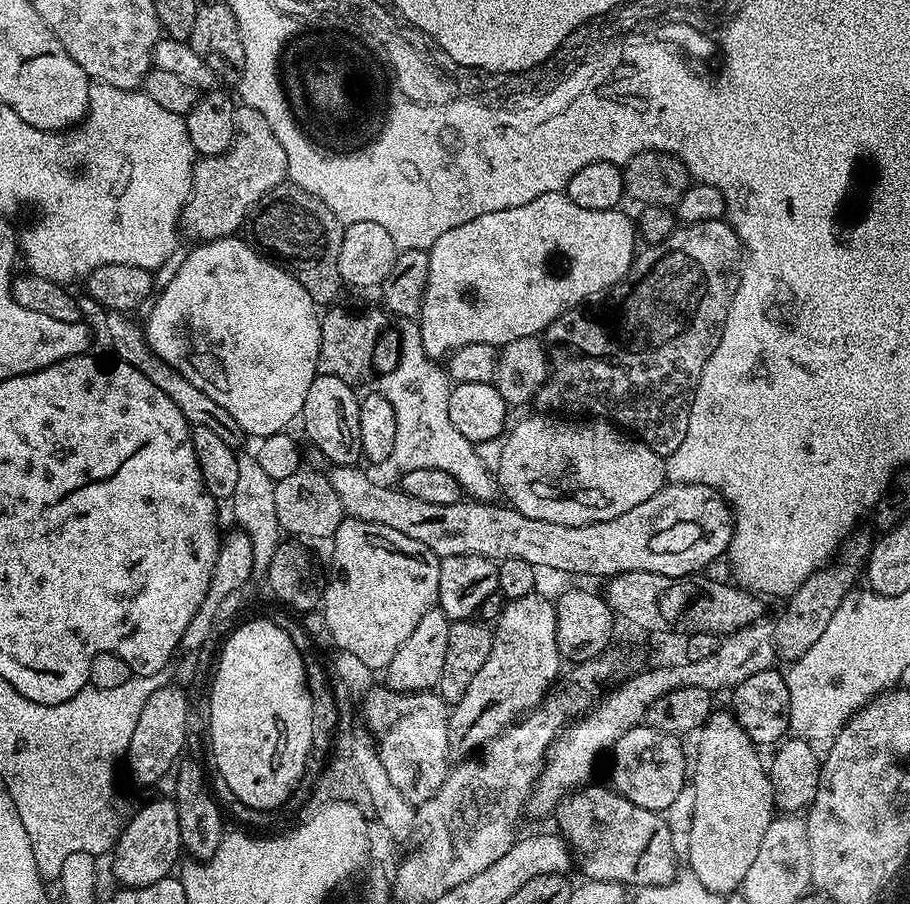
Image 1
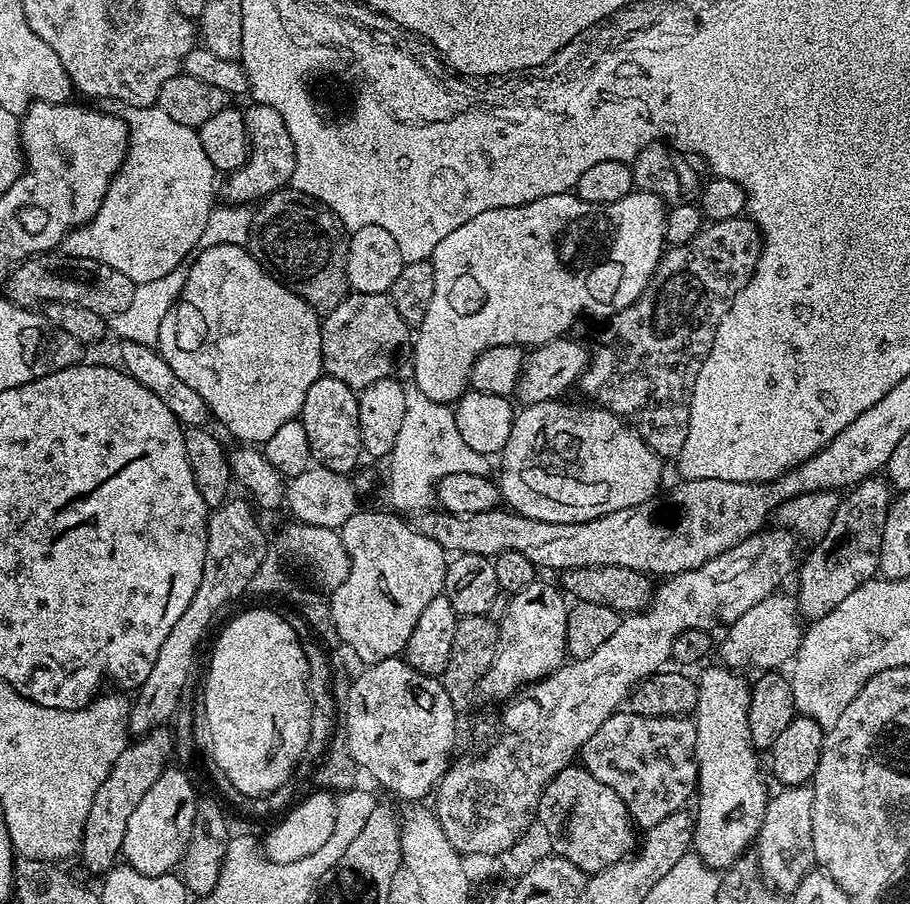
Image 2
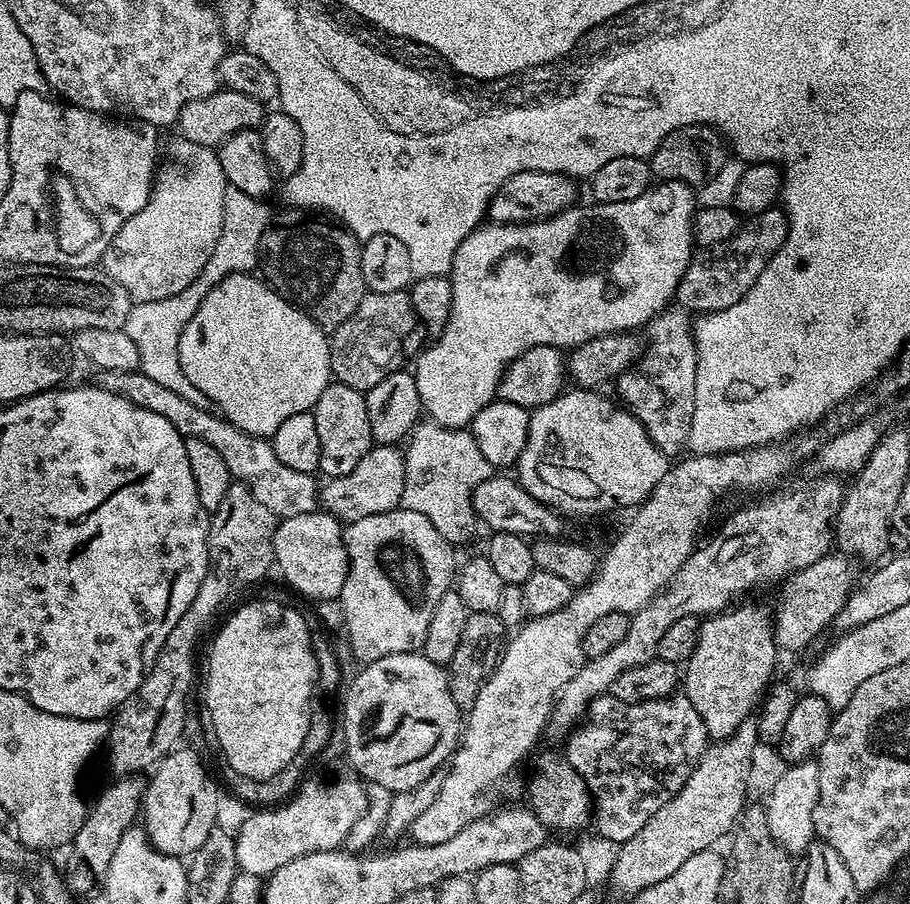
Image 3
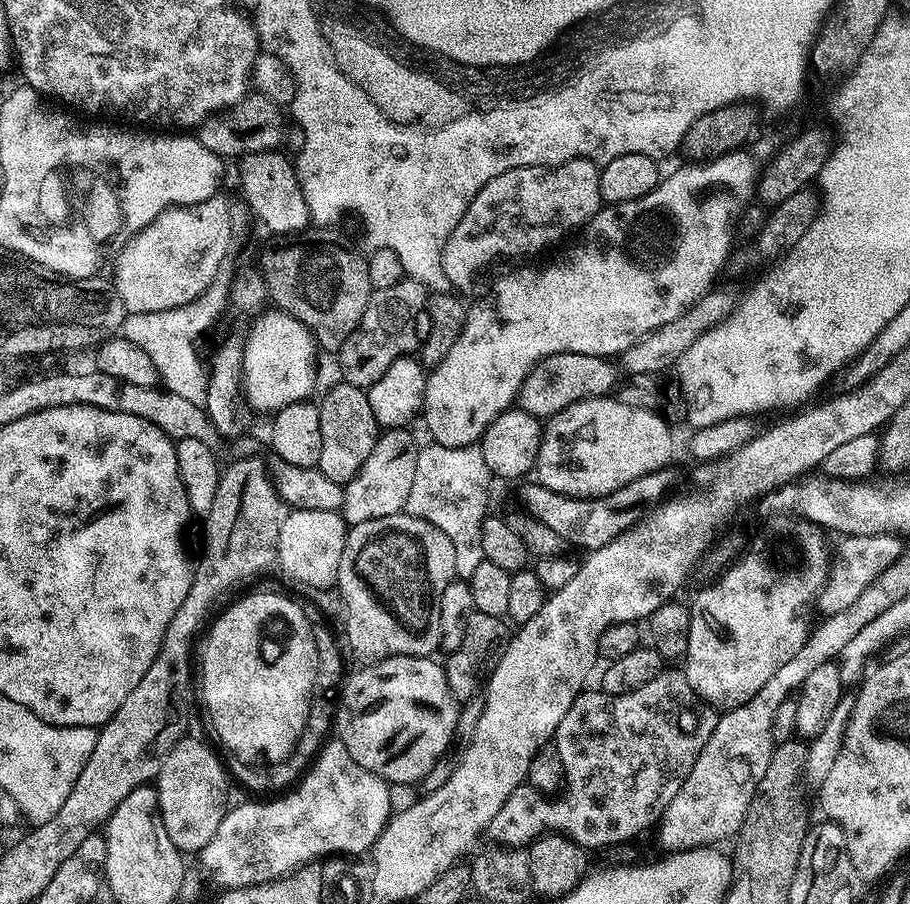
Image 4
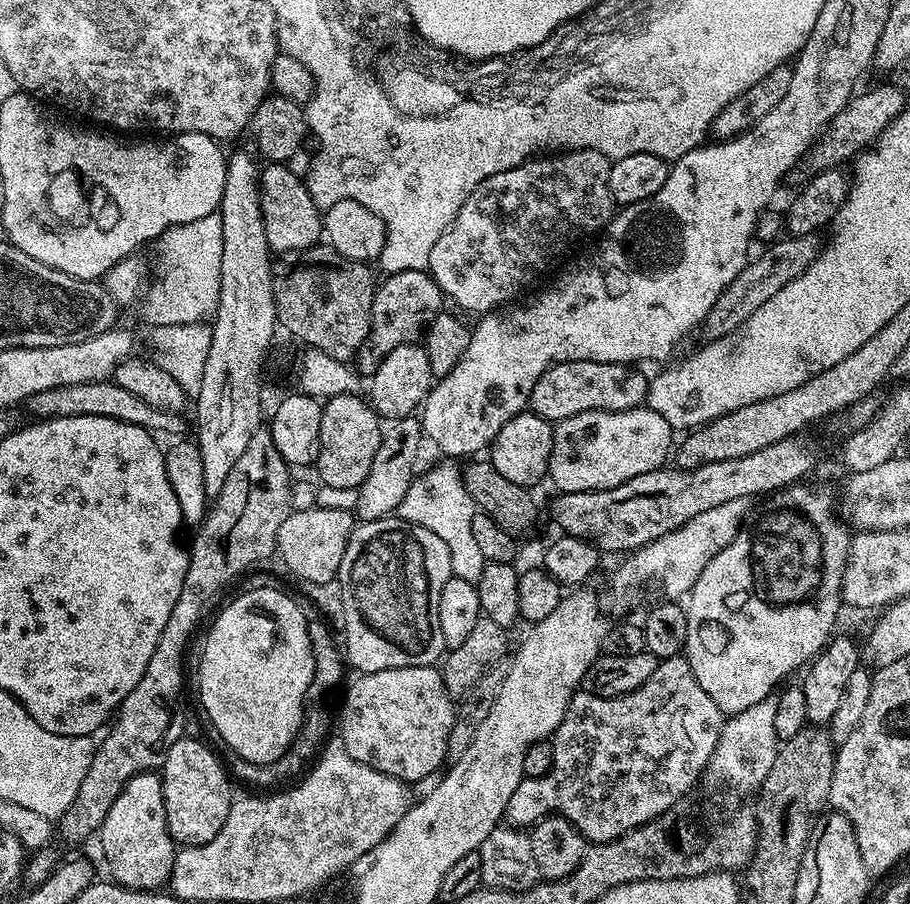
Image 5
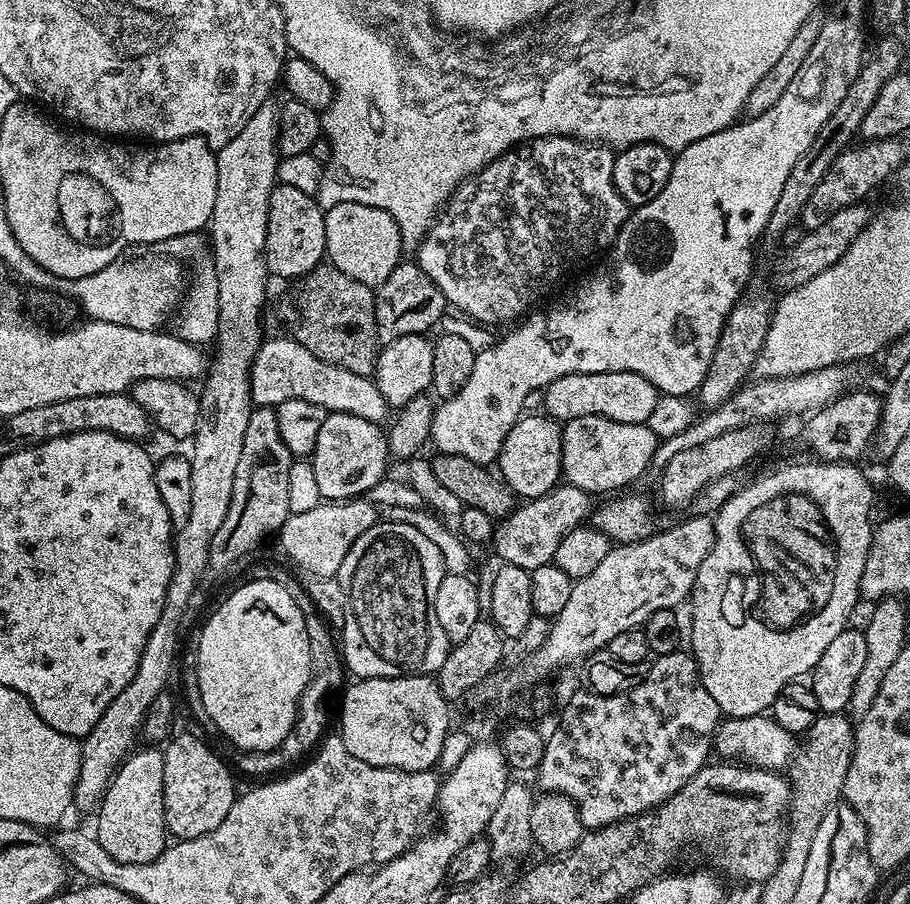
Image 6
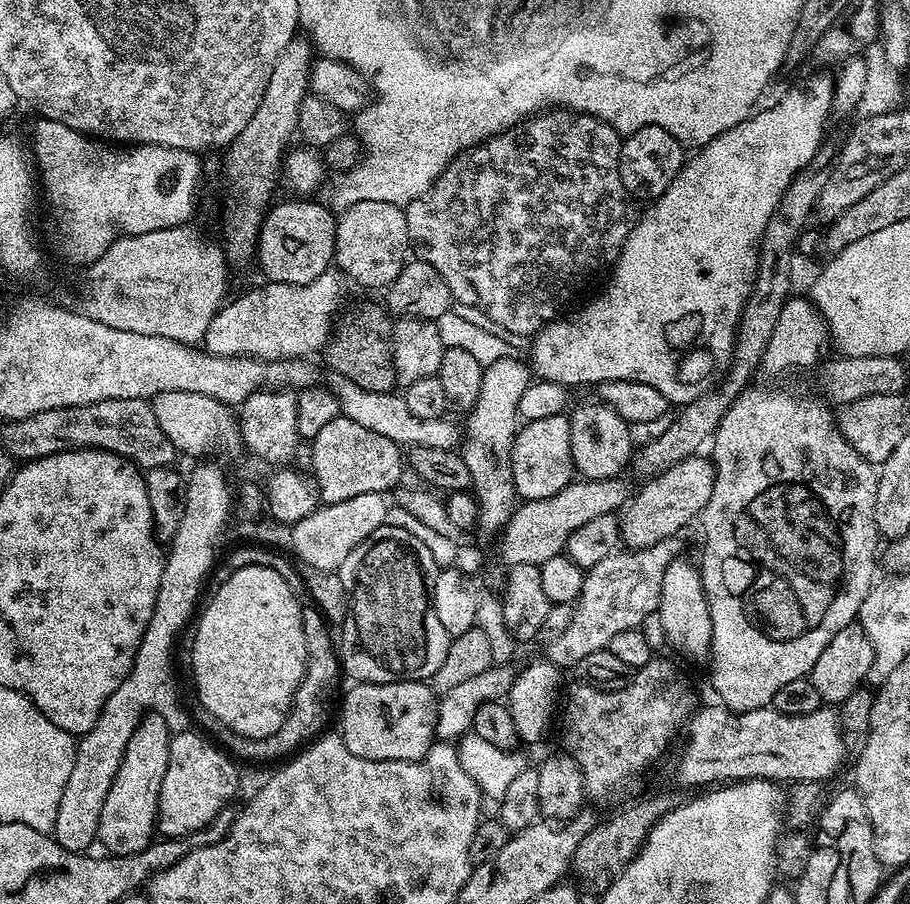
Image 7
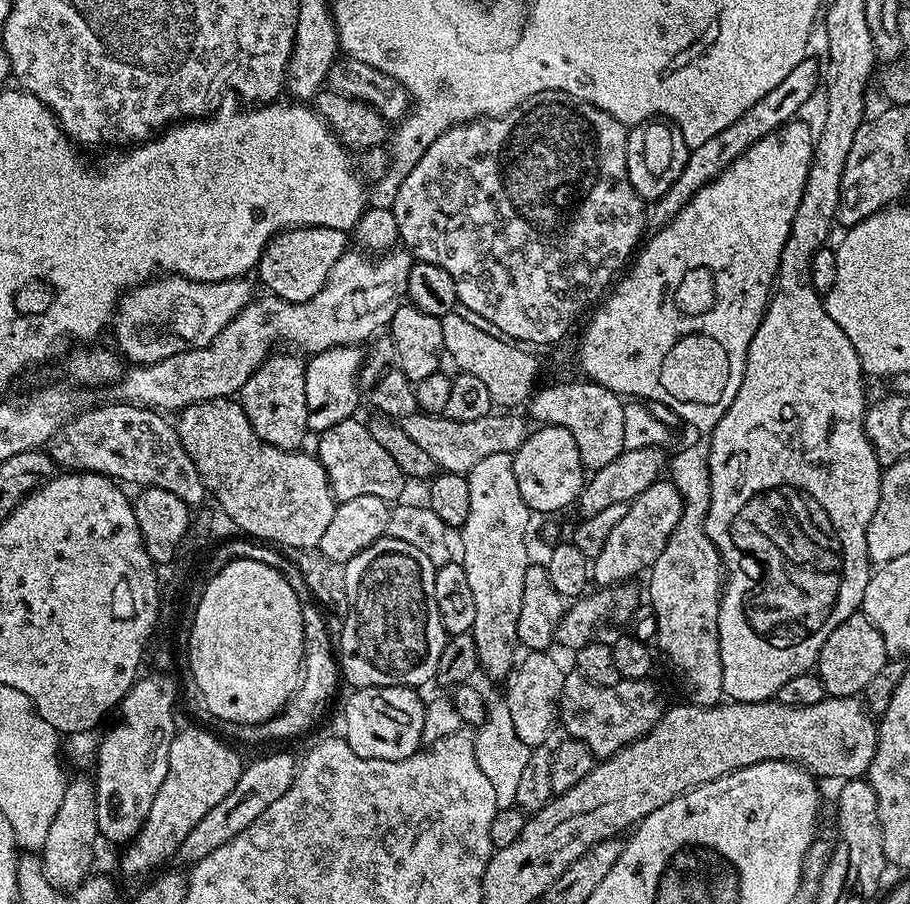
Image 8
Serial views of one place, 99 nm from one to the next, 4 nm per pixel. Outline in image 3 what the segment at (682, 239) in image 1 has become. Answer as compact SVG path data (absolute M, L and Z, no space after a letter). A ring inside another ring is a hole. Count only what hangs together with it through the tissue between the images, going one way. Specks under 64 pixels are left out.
M773 206L766 209L761 216L751 217L728 240L707 250L697 251L688 264L686 274L680 279L672 303L647 325L648 338L646 336L643 356L635 367L618 377L619 403L628 409L630 415L638 418L638 422L642 422L646 434L650 434L650 442L654 442L654 446L658 446L658 450L662 450L664 456L676 458L688 448L690 426L694 422L694 382L696 381L694 318L709 312L721 312L741 300L750 290L750 286L758 282L758 274L766 270L769 258L784 245L787 233L788 217L784 215L783 207Z

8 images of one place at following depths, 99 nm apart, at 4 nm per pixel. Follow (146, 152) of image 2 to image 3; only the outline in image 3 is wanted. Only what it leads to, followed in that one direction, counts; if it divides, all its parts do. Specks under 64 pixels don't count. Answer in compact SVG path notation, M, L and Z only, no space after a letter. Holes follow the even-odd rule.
M176 138L172 148L181 161L156 174L147 206L123 223L105 252L106 271L131 294L133 301L168 298L190 286L223 234L227 180L219 155L211 148Z

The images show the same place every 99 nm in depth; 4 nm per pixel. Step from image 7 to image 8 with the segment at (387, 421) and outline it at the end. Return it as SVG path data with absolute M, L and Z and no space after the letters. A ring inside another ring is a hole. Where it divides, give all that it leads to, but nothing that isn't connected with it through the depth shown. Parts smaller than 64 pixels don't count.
M417 414L403 417L402 427L422 450L430 454L437 469L467 474L471 468L478 466L478 462L482 462L482 458L490 458L490 454L503 452L515 454L518 446L522 446L522 442L528 437L530 424L523 415L522 417L512 416L516 414L496 415L483 416L478 422L454 422L442 414L439 416Z

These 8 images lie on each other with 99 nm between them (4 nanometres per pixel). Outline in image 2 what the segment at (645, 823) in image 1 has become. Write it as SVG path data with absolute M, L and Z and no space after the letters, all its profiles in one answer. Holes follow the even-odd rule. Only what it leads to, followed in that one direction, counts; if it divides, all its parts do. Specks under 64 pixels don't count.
M578 764L568 765L547 783L539 796L535 817L550 836L552 854L573 862L590 876L629 857L638 842L638 832L625 803L610 786L603 785Z

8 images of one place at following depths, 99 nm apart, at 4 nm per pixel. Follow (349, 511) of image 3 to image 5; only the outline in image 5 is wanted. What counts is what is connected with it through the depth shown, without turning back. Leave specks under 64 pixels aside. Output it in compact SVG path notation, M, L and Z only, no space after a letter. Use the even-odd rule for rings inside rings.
M415 415L391 421L381 431L378 454L374 454L374 466L370 466L370 474L366 474L366 478L360 483L358 502L354 509L357 521L381 520L383 516L395 513L402 498L406 498L406 490L410 490L412 485L417 471L416 459L420 456L420 440L424 439L424 429Z

